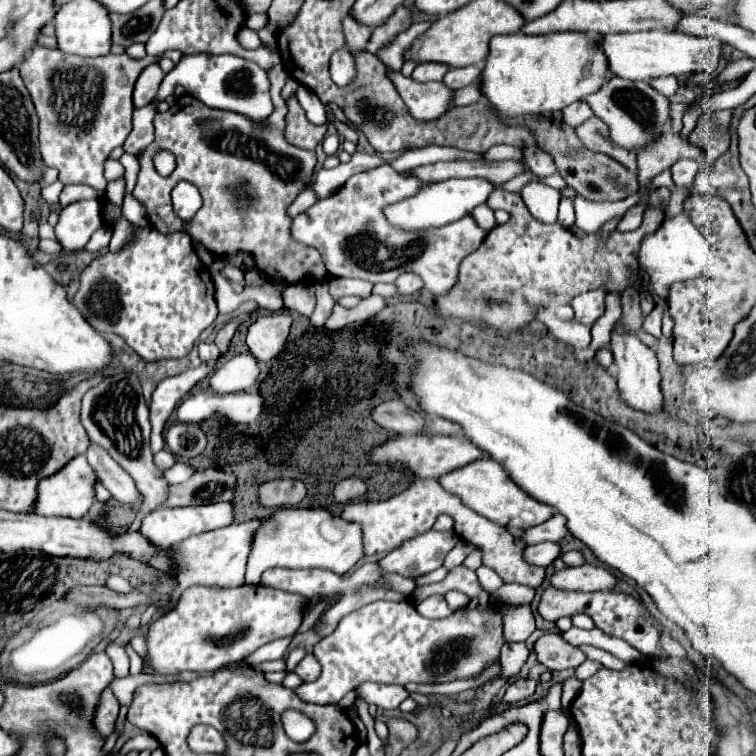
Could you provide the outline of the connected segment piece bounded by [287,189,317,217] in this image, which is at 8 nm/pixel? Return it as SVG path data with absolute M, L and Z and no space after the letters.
M303 189L303 191L297 195L297 199L289 205L289 213L287 213L287 215L289 215L289 217L297 217L299 213L307 211L315 201L317 201L315 195L311 195L309 189Z

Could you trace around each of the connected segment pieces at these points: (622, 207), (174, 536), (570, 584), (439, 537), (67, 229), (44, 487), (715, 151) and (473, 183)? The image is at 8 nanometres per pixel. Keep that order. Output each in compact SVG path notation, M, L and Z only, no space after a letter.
M575 195L575 225L583 231L597 231L607 221L623 217L625 211L637 203L637 197L639 195L623 201L591 201L583 195Z
M213 503L213 505L203 505L203 507L161 507L151 511L139 527L139 533L153 543L155 547L169 547L173 543L179 543L191 535L203 533L203 531L211 531L211 529L219 529L225 527L233 521L233 507L231 503Z
M599 565L563 567L549 577L549 583L563 591L607 591L615 587L615 575Z
M427 531L415 539L409 539L401 547L393 549L385 557L381 557L377 563L383 573L401 573L405 577L415 577L423 575L429 571L435 571L437 567L443 565L443 559L447 551L459 541L459 537L449 531Z
M87 199L87 201L75 201L61 209L59 221L55 225L55 235L57 241L63 245L63 251L79 251L87 245L91 235L103 225L103 211L101 211L101 201L99 199Z
M83 455L75 457L63 469L59 469L57 473L53 473L53 475L39 481L37 497L35 497L35 503L33 503L35 515L43 515L43 517L57 515L57 517L71 517L71 519L85 517L91 503L93 503L93 499L95 499L93 481L95 481L95 473L89 467L87 459Z
M711 111L705 113L693 133L689 135L691 143L699 145L705 151L707 165L713 165L719 155L723 155L729 149L729 123L731 123L733 111Z
M447 179L439 183L429 183L427 187L421 187L413 197L407 197L407 199L401 199L397 203L383 207L383 215L393 227L405 233L431 229L431 227L443 227L457 219L463 219L465 215L471 213L473 207L485 203L491 189L493 189L493 183L483 181L483 179Z

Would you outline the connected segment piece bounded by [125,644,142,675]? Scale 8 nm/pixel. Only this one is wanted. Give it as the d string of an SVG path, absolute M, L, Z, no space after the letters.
M131 644L125 646L125 651L130 658L130 674L138 675L142 671L141 657L133 650Z

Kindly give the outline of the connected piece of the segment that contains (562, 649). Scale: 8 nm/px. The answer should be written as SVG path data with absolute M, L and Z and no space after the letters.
M547 633L541 639L537 639L535 653L537 653L539 663L549 667L551 671L569 669L569 667L575 669L587 659L581 649L577 649L573 645L567 645L563 641L563 637L555 635L555 633Z

